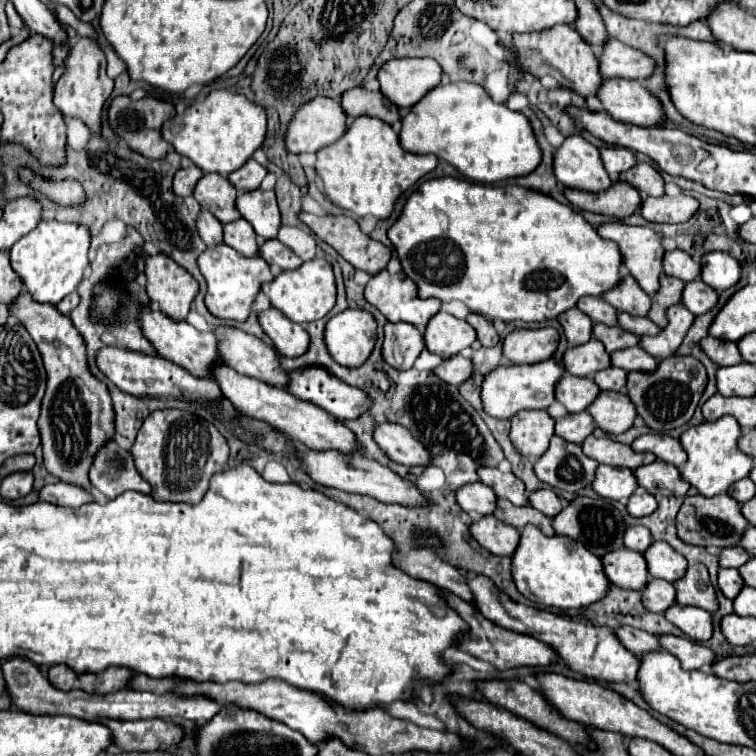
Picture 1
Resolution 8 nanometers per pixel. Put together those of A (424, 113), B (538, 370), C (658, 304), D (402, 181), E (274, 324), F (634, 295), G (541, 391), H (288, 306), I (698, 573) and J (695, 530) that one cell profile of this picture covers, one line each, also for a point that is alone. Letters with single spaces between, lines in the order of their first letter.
A
B G
C
D
E
F
H
I
J

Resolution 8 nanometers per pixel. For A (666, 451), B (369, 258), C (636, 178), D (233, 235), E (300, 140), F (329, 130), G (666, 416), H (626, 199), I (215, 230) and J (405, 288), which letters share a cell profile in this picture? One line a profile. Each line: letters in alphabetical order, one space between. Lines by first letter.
A
B
C
D
E F
G
H
I
J

